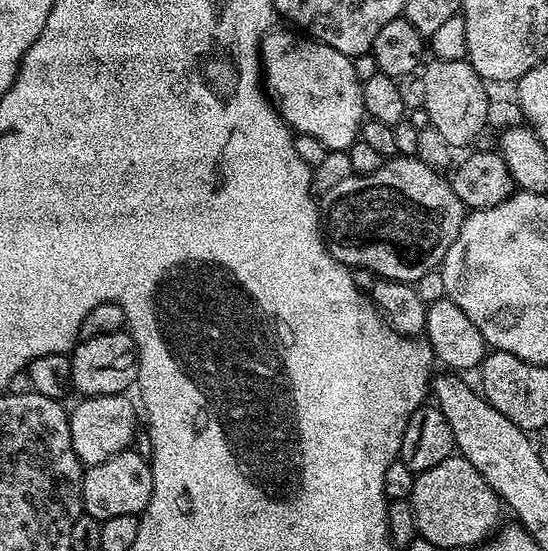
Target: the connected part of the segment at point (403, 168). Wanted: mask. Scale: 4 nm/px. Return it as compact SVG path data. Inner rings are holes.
M393 156L385 161L382 168L378 168L378 172L353 176L324 192L318 202L318 217L322 223L324 244L328 247L328 251L332 253L334 261L349 268L368 270L374 276L389 278L395 282L411 282L414 284L419 278L426 276L426 272L437 269L443 263L446 252L450 252L450 244L454 244L454 240L458 240L458 232L462 228L466 217L466 207L462 204L462 200L458 200L458 196L452 190L451 181L441 171L432 170L425 162L421 162L415 156Z

